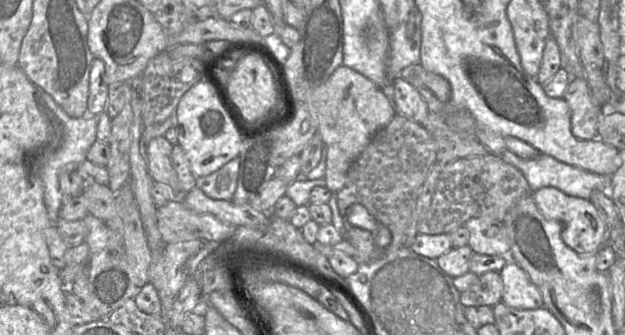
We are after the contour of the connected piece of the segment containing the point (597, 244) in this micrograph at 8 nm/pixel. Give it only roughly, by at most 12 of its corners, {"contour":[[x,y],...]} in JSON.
{"contour":[[551,186],[530,193],[559,224],[575,252],[609,242],[605,218],[589,199]]}

